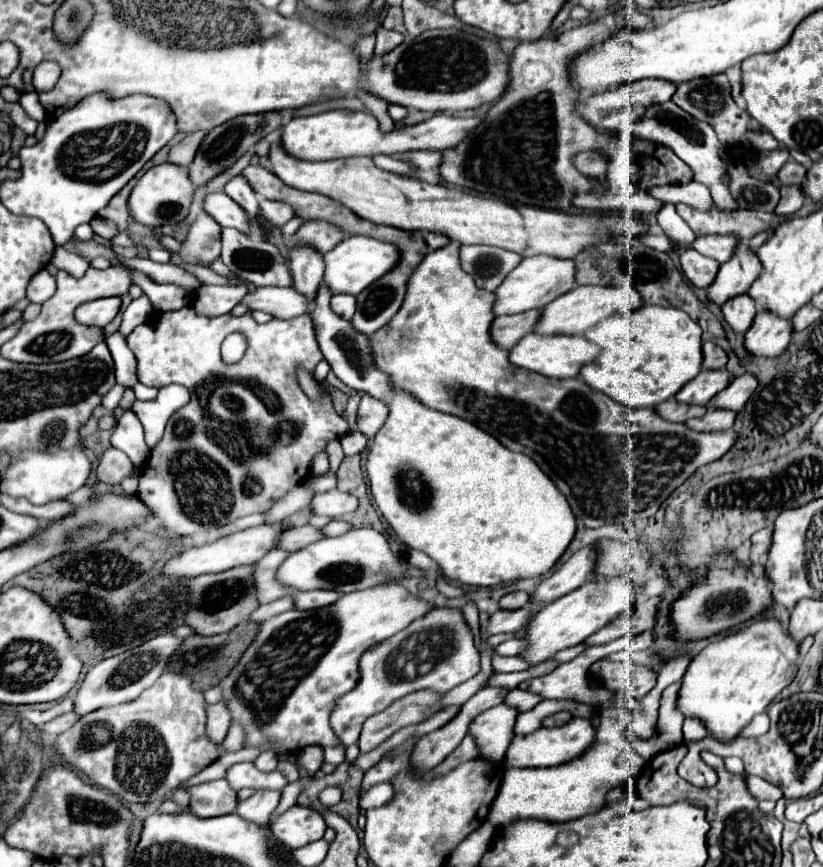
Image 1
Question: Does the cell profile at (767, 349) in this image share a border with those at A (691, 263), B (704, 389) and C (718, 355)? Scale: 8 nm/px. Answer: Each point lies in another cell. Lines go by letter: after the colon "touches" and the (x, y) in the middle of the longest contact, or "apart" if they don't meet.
A: apart
B: apart
C: apart

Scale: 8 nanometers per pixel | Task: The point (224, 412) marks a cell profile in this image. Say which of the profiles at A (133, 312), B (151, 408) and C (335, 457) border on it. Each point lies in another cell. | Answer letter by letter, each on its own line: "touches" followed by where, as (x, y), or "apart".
A: touches (136, 327)
B: touches (175, 411)
C: touches (329, 441)

